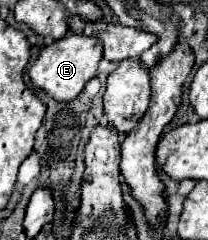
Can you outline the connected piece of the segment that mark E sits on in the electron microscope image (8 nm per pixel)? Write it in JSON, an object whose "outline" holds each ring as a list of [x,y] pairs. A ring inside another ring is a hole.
{"outline":[[[67,32],[61,40],[53,40],[47,46],[41,48],[39,58],[35,64],[29,68],[31,82],[45,90],[51,98],[59,102],[69,102],[81,94],[85,84],[97,74],[99,62],[103,58],[103,44],[101,40],[93,36],[83,36],[83,34],[73,34]]]}

